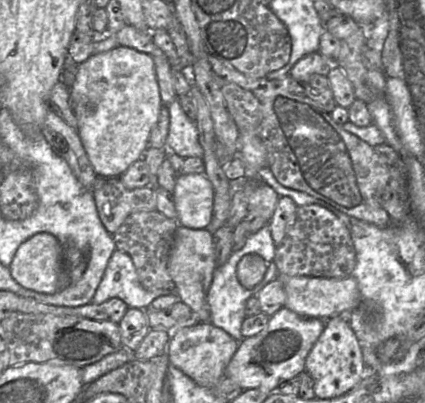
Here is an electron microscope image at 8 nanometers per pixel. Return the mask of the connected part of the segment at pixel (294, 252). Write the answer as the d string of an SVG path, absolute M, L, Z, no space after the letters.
M307 204L297 206L285 237L276 247L273 260L281 276L345 278L351 275L355 267L356 251L348 227L335 214L320 205Z

